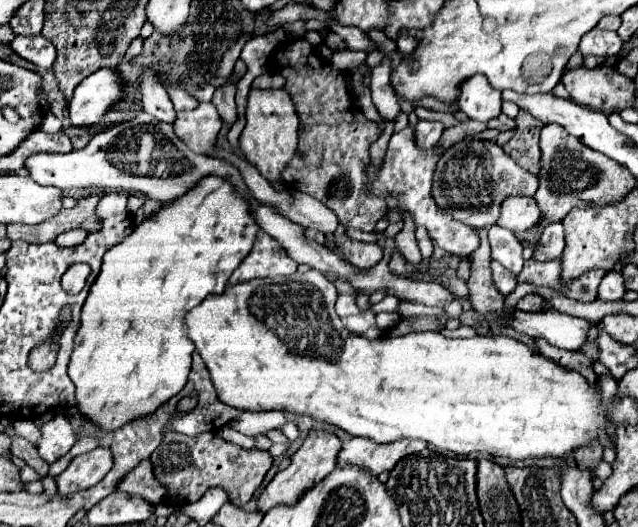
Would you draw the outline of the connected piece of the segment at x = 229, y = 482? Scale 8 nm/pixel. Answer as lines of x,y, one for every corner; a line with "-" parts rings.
167,430
163,442
151,454
151,462
153,462
155,478
167,490
163,504
179,508
185,502
187,504
197,502
207,488
221,486
227,490
235,506
243,506
251,500
253,492
263,482
267,470
273,464
273,458
267,450
257,450
257,448
245,450
237,444
223,440
219,434
213,432
199,436
183,436

